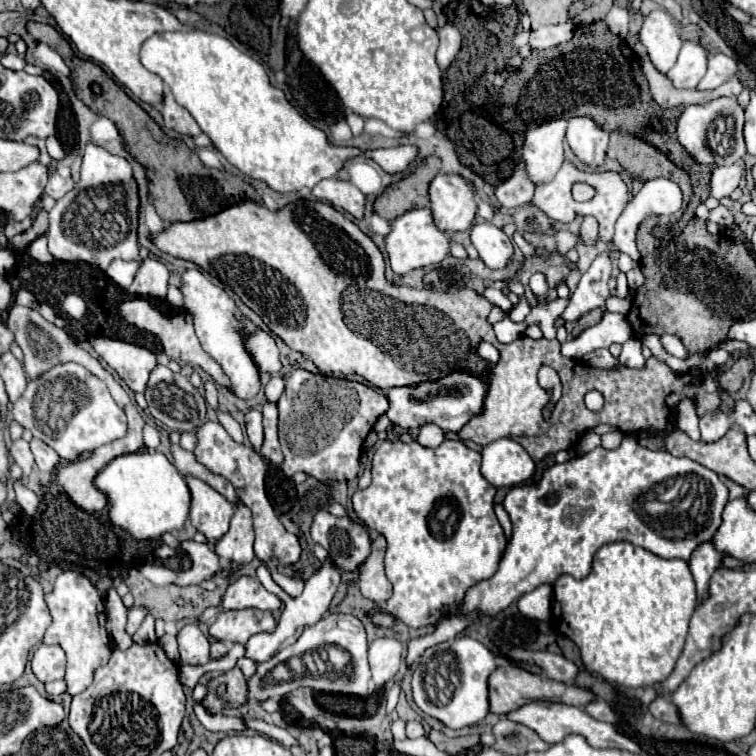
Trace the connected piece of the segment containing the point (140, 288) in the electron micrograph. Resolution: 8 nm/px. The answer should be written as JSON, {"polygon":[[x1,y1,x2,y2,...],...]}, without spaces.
{"polygon":[[145,258,141,260,139,272,135,274,133,284,129,286,129,294,133,296,145,296,145,298,165,298,167,294,167,280,169,270,165,264,157,258]]}

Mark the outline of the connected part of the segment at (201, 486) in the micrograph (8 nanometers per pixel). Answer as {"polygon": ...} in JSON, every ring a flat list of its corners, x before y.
{"polygon":[[185,476,185,480,191,492,191,524,203,532,209,540,209,546,213,546,229,530,235,504,231,504,225,496,215,492,215,488,195,476]]}

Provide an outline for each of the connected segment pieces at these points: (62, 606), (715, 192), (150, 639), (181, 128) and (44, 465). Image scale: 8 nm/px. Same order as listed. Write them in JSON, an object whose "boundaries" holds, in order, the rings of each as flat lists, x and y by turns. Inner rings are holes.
{"boundaries":[[[61,572,53,584,53,592,45,594,53,624,45,632,47,642,59,644,67,654,67,692,71,696,83,692,91,680,93,672,103,666,111,656,111,640,105,628,105,606,97,588,79,572]],[[743,160,731,166,717,166,711,176,711,196,715,196,717,200,723,196,729,196,739,186,739,180,743,174,745,174]],[[151,614,143,620,141,628,133,634,133,642,135,644,153,644,153,642,157,642,157,636,155,636,155,620,153,620]],[[165,90,165,100,163,100,163,118,167,128,185,134,185,136,199,136,201,128,197,126,195,118,175,102,173,94,169,90]],[[33,438,31,440,31,452,35,456,35,462,37,462,39,470,43,470,43,472,53,472,55,470,55,464,59,462,59,454,53,448,49,448,41,440]]]}

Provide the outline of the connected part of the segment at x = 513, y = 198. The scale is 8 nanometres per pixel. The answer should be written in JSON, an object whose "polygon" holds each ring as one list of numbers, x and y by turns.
{"polygon":[[521,158,513,170,513,176,505,180,501,186,497,186,495,196,501,206,511,210,529,202,533,198,533,190,535,190,535,184,527,180,527,172,523,172,523,158]]}

